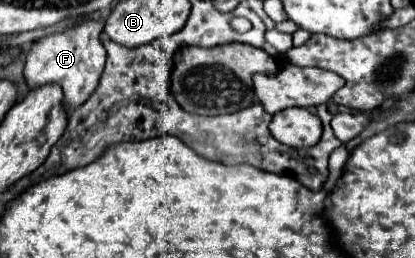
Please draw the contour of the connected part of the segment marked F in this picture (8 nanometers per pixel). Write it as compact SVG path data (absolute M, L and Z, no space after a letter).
M75 17L75 25L37 39L27 51L25 79L29 87L59 83L65 93L65 99L63 99L65 109L73 109L85 103L91 97L91 93L97 89L101 73L105 69L105 47L99 39L103 25L105 25L103 19Z

